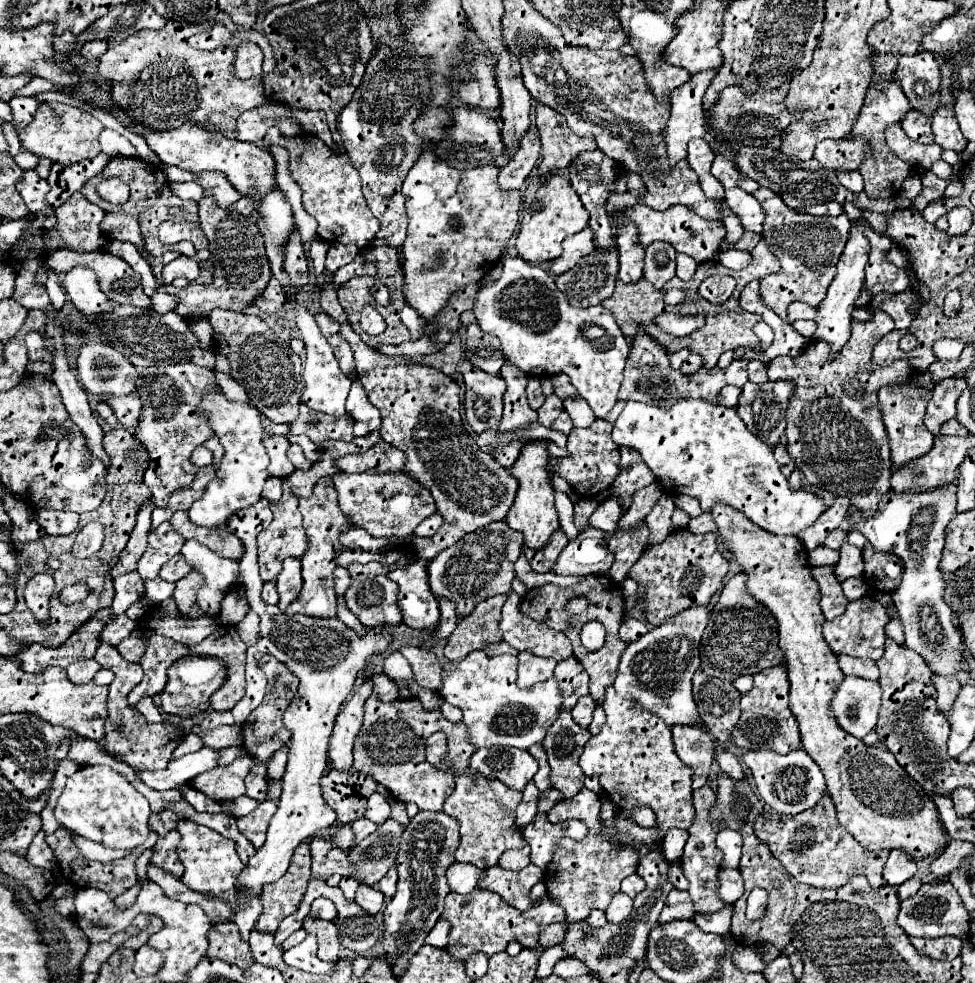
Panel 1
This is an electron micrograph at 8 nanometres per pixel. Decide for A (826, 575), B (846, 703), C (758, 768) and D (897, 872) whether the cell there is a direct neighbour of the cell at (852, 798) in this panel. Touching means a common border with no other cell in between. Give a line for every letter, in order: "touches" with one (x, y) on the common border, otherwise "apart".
A: touches (819, 591)
B: touches (836, 717)
C: touches (817, 765)
D: touches (906, 852)

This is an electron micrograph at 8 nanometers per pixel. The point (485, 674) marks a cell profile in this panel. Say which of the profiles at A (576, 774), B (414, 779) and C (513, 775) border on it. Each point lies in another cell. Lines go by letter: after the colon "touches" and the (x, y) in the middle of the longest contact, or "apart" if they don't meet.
A: touches (551, 725)
B: touches (468, 735)
C: touches (503, 746)

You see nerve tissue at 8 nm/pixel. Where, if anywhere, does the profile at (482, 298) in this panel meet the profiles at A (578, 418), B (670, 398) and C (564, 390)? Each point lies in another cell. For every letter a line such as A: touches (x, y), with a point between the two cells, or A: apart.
A: touches (588, 405)
B: touches (623, 370)
C: touches (569, 379)

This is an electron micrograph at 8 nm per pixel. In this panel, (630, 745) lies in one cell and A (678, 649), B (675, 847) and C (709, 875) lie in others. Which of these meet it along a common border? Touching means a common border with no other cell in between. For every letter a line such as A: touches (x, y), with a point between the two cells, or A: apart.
A: touches (642, 706)
B: touches (674, 827)
C: touches (693, 809)

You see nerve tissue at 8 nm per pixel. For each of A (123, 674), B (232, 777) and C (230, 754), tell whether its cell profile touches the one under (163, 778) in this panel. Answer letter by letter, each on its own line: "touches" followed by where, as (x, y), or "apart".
A: touches (153, 770)
B: touches (203, 771)
C: touches (218, 756)

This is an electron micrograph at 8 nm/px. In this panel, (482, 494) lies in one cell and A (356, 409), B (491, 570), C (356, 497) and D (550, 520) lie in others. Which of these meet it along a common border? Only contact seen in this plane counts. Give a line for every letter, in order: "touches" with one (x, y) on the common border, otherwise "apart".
A: touches (371, 402)
B: touches (466, 535)
C: touches (423, 487)
D: touches (515, 492)

